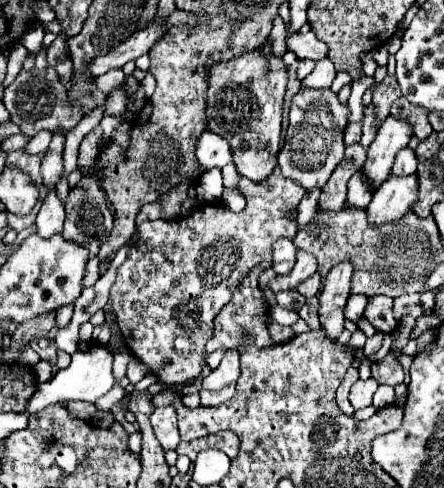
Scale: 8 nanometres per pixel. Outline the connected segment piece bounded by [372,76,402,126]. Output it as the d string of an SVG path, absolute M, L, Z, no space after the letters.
M386 76L384 82L376 88L374 96L372 96L372 104L374 104L374 112L376 112L376 124L382 126L382 122L390 116L390 108L394 104L396 98L400 98L402 92L398 90L398 82L392 76Z

